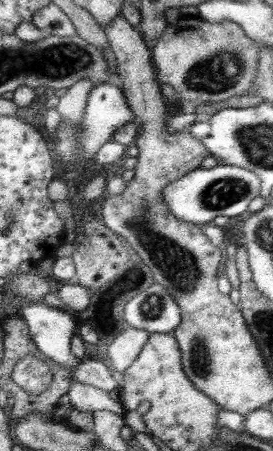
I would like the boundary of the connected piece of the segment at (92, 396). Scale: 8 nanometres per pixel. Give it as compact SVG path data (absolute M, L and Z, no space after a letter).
M72 380L70 389L66 389L71 404L80 409L80 411L110 411L117 414L118 417L126 414L124 405L120 401L114 401L110 398L108 392L99 390L95 386Z

